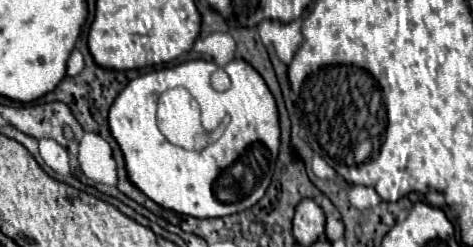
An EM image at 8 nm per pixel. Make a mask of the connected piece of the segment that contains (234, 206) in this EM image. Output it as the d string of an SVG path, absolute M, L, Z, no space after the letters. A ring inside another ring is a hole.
M197 59L135 77L109 111L109 129L123 151L131 183L157 205L191 217L225 217L253 207L265 195L265 185L271 183L279 153L279 113L263 77L245 59L233 59L225 67L231 75L231 87L219 93L209 83L215 69L217 63ZM179 85L189 93L219 97L231 119L221 139L201 151L171 145L157 127L157 97Z

